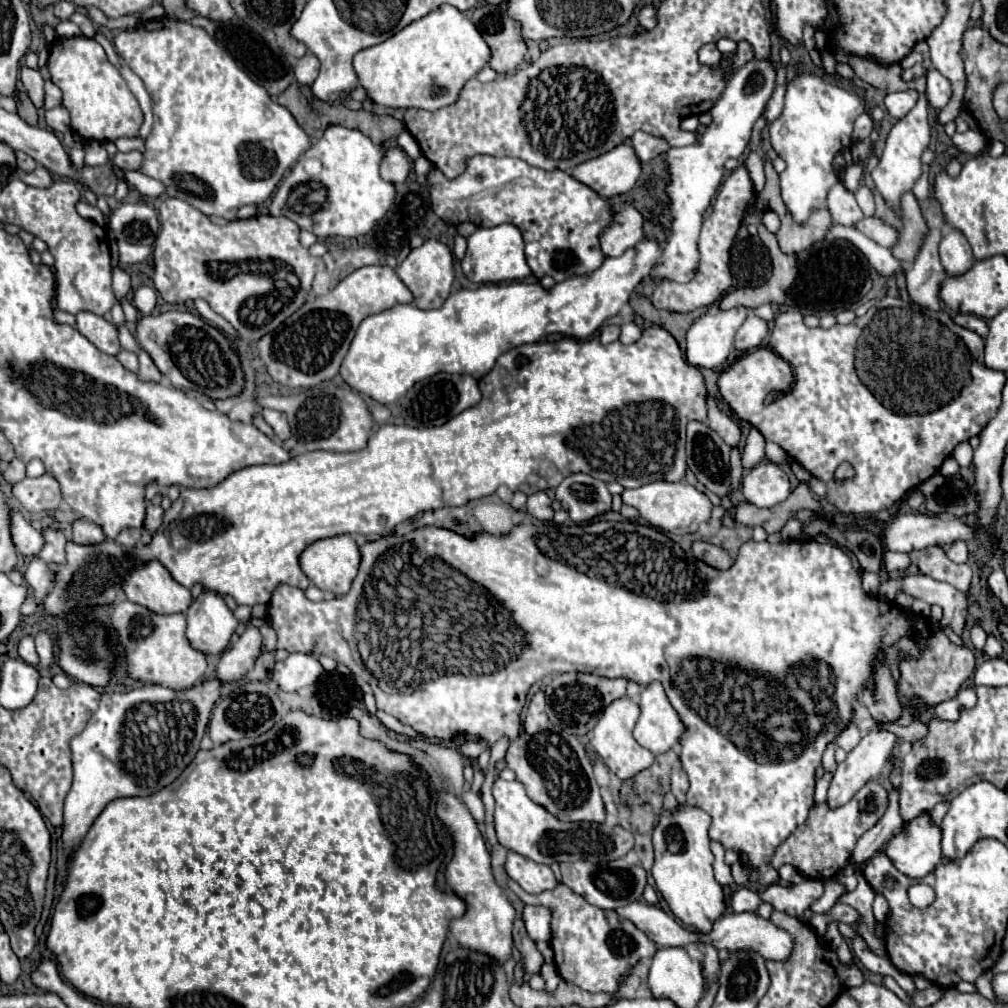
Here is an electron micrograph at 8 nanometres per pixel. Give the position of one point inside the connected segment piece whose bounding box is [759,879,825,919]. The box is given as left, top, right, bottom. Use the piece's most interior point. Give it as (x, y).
(793, 899)

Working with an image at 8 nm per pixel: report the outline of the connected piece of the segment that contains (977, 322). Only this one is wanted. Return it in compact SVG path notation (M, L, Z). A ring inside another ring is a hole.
M959 313L959 315L955 315L955 323L961 325L961 327L965 327L965 329L975 331L975 333L981 335L981 337L985 337L985 335L989 333L989 325L987 325L987 321L981 319L981 317L977 317L977 315Z

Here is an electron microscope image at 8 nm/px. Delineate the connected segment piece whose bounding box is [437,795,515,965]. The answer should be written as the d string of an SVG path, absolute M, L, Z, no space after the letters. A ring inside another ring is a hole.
M441 795L437 803L437 817L455 837L455 857L447 867L447 885L467 903L467 913L451 921L451 935L461 947L473 947L473 951L485 951L493 955L497 963L505 963L513 951L513 919L515 909L509 899L503 895L503 889L497 885L491 869L491 855L483 835L471 817L469 809L455 795Z

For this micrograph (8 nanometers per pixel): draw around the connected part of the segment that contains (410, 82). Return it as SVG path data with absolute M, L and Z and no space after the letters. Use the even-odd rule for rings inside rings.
M441 5L439 9L431 11L429 15L421 17L419 21L401 29L387 41L359 51L353 57L353 67L359 77L359 85L367 91L367 97L373 103L383 105L383 107L395 107L395 109L415 107L415 109L437 111L441 107L451 105L457 99L461 87L471 77L475 77L481 67L487 65L489 57L491 57L491 51L489 51L487 43L483 41L477 27L467 19L467 15L461 13L459 9L455 9L453 5Z

